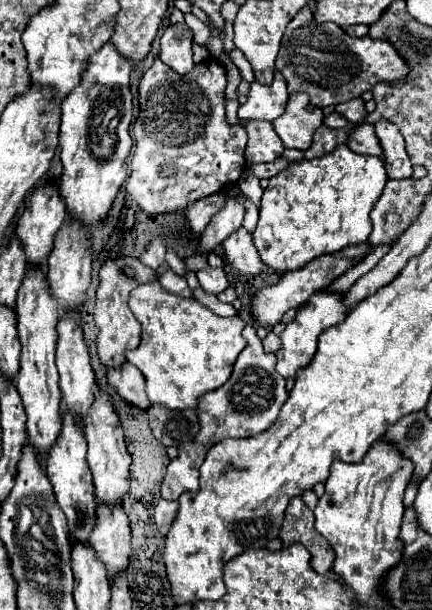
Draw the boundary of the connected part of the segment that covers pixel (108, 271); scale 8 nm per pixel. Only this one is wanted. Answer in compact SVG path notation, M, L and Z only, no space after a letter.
M121 257L121 259L107 259L99 271L99 289L97 289L97 303L95 303L95 325L99 327L97 337L97 353L103 365L119 367L125 361L125 351L135 349L141 341L141 323L135 319L133 311L129 309L129 293L139 287L141 283L155 281L157 273L143 265L135 257Z

